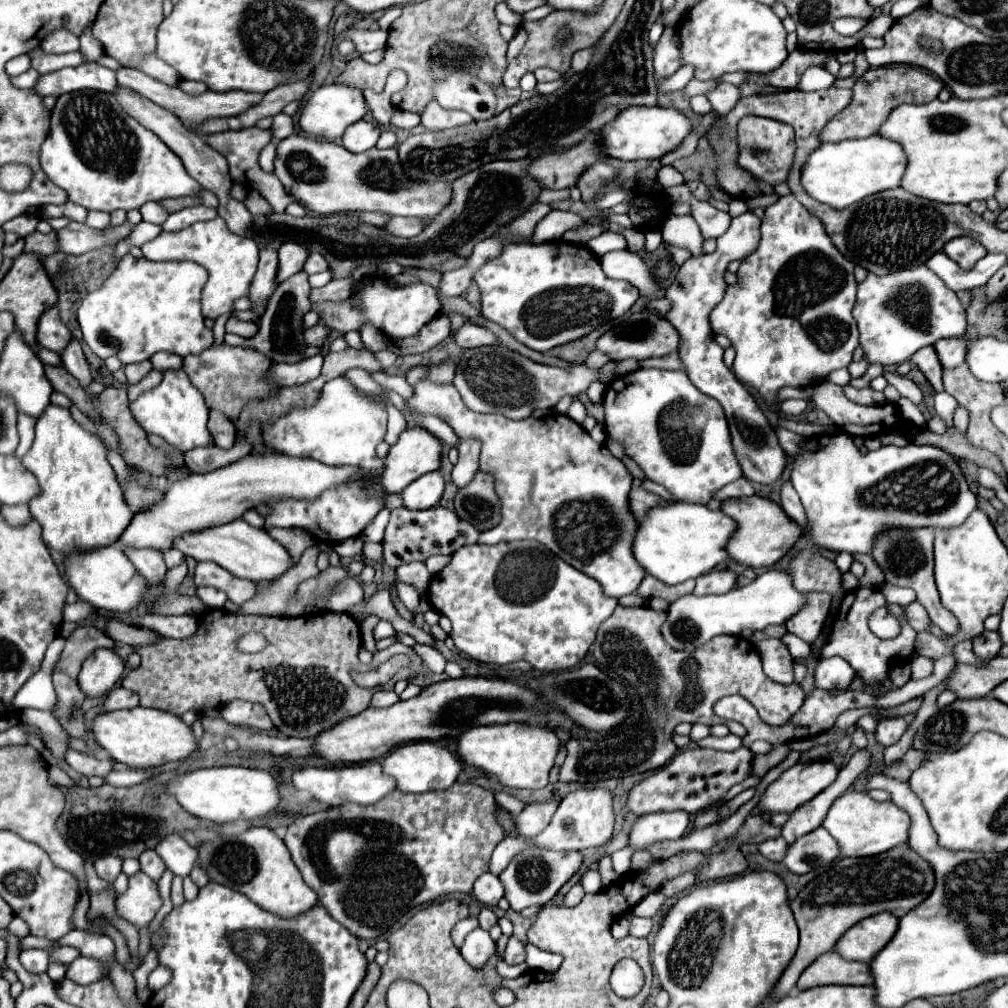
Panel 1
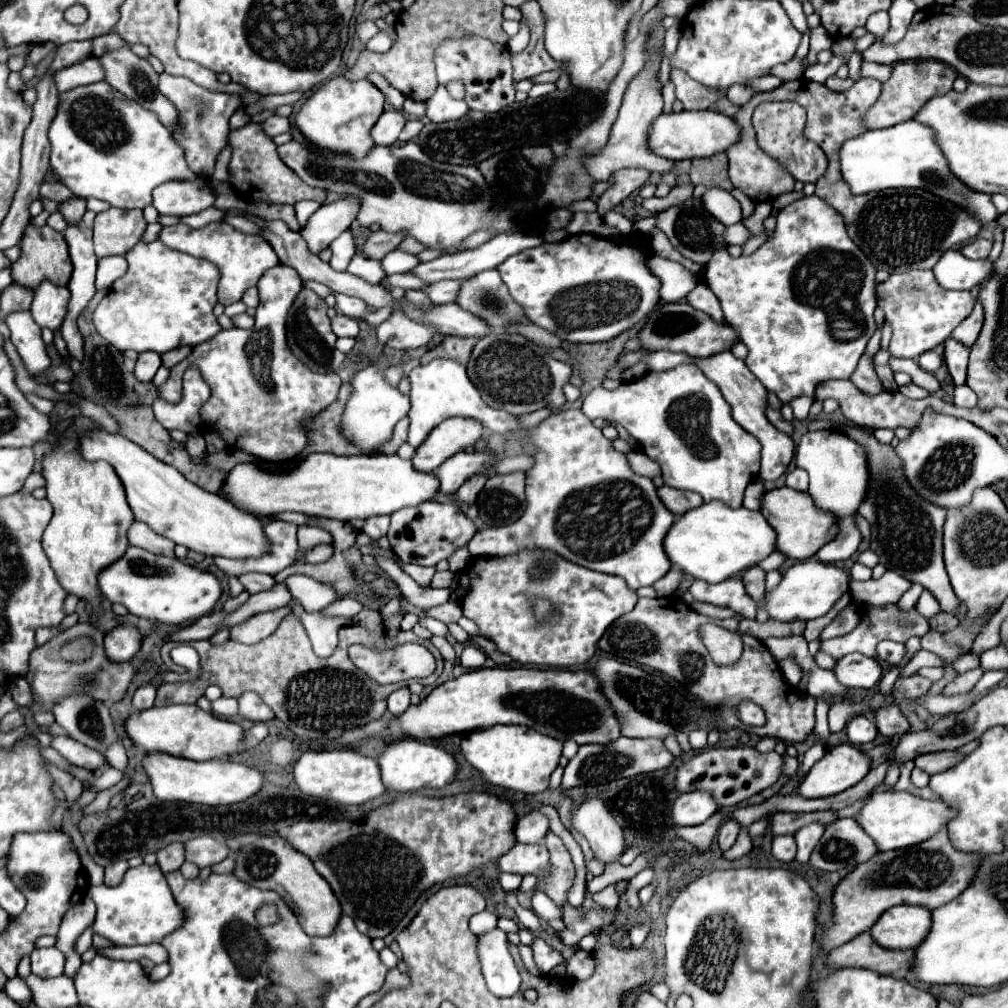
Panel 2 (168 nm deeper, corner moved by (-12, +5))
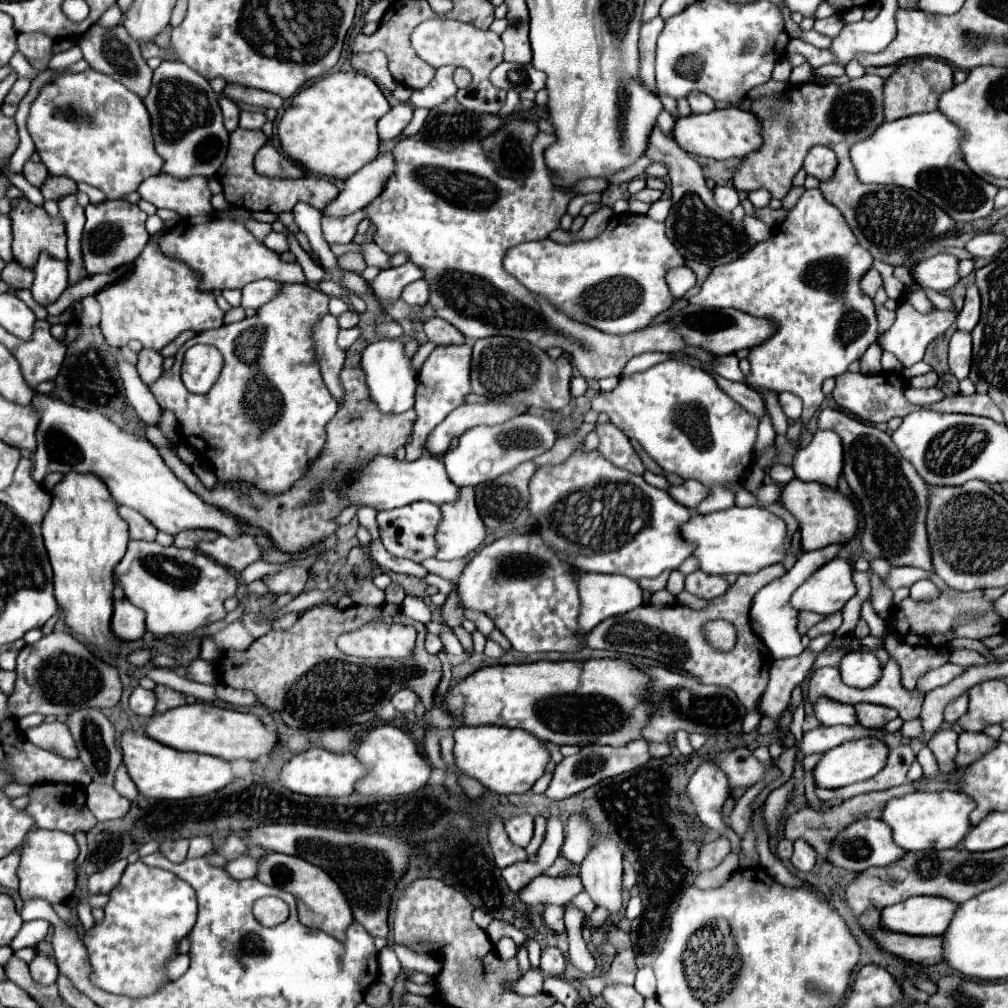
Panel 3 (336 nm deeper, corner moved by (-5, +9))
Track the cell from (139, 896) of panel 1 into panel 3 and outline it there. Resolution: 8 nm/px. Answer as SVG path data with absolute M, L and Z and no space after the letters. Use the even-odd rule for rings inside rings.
M141 861L127 865L119 885L113 887L111 899L105 905L103 921L95 923L89 931L85 931L83 937L91 967L89 975L91 983L113 995L125 995L125 997L153 995L153 991L159 991L169 981L165 965L169 963L169 959L177 955L177 943L189 935L189 931L195 925L195 917L197 917L197 899L193 887L189 887L185 881L177 879L173 873L165 869L147 867Z

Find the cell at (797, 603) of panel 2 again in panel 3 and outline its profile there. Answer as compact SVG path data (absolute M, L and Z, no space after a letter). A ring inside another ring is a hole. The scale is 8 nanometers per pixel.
M835 557L817 569L791 597L791 605L799 611L815 611L821 615L837 613L857 593L853 583L853 567Z

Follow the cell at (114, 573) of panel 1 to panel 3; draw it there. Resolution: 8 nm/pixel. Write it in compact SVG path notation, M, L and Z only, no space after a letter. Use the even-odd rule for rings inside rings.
M129 541L127 553L115 567L115 581L123 585L125 597L147 613L147 629L155 635L189 635L209 623L225 619L225 599L237 593L237 579L215 559L195 551L179 547L163 547L157 541Z

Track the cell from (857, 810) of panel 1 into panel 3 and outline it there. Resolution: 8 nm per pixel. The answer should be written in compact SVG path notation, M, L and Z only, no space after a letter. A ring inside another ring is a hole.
M923 791L891 799L883 809L883 821L893 827L895 843L907 851L949 849L957 847L971 829L969 815L973 807L977 807L973 799L959 791Z

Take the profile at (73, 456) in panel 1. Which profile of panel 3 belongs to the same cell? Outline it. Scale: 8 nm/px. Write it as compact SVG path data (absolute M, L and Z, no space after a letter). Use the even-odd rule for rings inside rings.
M67 473L63 481L59 481L53 487L53 501L51 509L47 511L43 519L43 539L49 553L49 561L55 573L55 599L57 605L65 613L65 623L73 633L79 633L95 645L99 651L105 651L109 655L121 655L125 641L117 639L111 631L111 615L113 615L113 569L123 559L129 543L129 527L127 523L117 515L117 503L105 489L105 483L93 475L79 475L79 473Z

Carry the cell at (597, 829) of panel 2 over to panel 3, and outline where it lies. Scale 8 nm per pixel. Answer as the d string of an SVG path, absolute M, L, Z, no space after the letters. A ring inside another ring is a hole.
M599 837L579 869L583 889L593 899L595 907L605 907L609 915L617 915L623 907L621 859L617 843L609 837Z

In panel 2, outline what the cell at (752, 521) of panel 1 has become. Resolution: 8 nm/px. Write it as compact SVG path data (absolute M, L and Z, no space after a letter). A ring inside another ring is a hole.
M788 487L766 491L760 499L760 513L768 519L770 527L776 531L776 551L790 559L810 559L824 543L834 539L836 519L814 507L808 493L800 493Z

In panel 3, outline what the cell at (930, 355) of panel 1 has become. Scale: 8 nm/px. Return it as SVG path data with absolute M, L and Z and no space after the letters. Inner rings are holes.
M955 331L949 343L949 367L957 379L965 379L971 369L971 333Z

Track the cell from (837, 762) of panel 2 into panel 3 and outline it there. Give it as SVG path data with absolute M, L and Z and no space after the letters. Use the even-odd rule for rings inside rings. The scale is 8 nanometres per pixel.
M875 737L841 743L841 745L829 749L827 753L823 753L823 759L813 769L817 787L839 789L839 787L845 787L845 785L851 785L851 783L859 783L859 781L871 779L873 775L877 775L885 767L887 755L889 755L889 747L881 739L875 739Z

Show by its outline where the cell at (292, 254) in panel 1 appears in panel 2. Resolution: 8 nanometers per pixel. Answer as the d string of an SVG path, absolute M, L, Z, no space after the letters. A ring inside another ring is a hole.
M356 197L338 199L334 203L322 205L308 219L308 223L300 229L300 235L306 239L310 253L318 255L326 247L330 247L330 243L352 225L358 213L356 201L358 201Z

